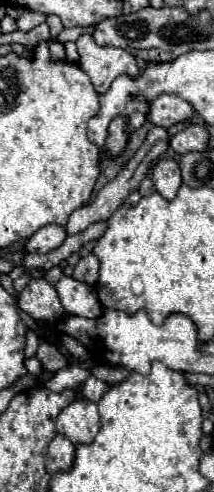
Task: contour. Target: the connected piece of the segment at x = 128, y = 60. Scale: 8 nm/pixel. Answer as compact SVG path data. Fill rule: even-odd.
M91 35L79 37L79 65L81 69L91 77L91 83L99 95L111 87L113 79L119 75L131 75L131 79L137 79L141 75L141 69L137 67L135 57L125 49L115 47L99 47Z

